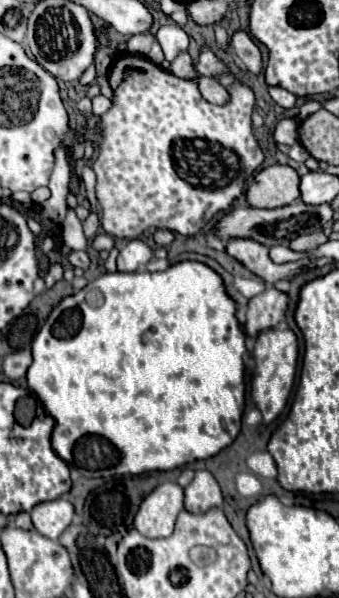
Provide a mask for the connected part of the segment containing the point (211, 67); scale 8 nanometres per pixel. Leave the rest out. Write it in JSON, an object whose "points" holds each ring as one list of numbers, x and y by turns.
{"points":[[201,47,201,53,199,53,199,59,193,62,195,69,199,75,207,75,207,77,213,77,217,79,219,75,223,73,229,73,229,67,225,61,221,61,213,51,211,47]]}

